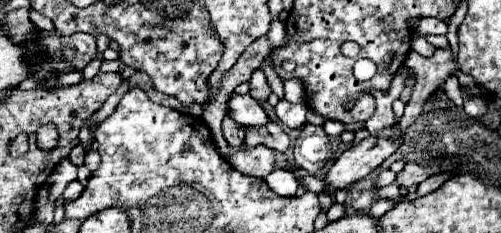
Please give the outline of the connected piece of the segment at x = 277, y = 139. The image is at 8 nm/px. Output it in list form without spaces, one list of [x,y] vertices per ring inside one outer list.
[[[270,123],[266,127],[260,127],[260,129],[248,129],[246,133],[246,143],[250,145],[252,141],[258,141],[262,145],[266,145],[268,149],[272,151],[278,151],[278,153],[284,153],[290,145],[288,141],[288,135],[282,131],[280,125],[276,123]]]

